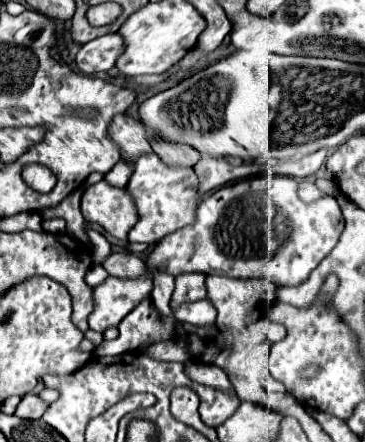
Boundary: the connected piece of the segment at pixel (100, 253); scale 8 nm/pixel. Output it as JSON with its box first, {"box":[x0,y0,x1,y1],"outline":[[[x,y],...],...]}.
{"box":[87,229,111,265],"outline":[[[87,229],[87,235],[91,237],[91,243],[93,243],[93,253],[91,253],[91,257],[93,257],[93,263],[97,265],[103,265],[103,261],[109,257],[109,253],[111,253],[111,245],[109,245],[109,241],[101,235],[101,233],[97,233],[97,231],[89,231]]]}

